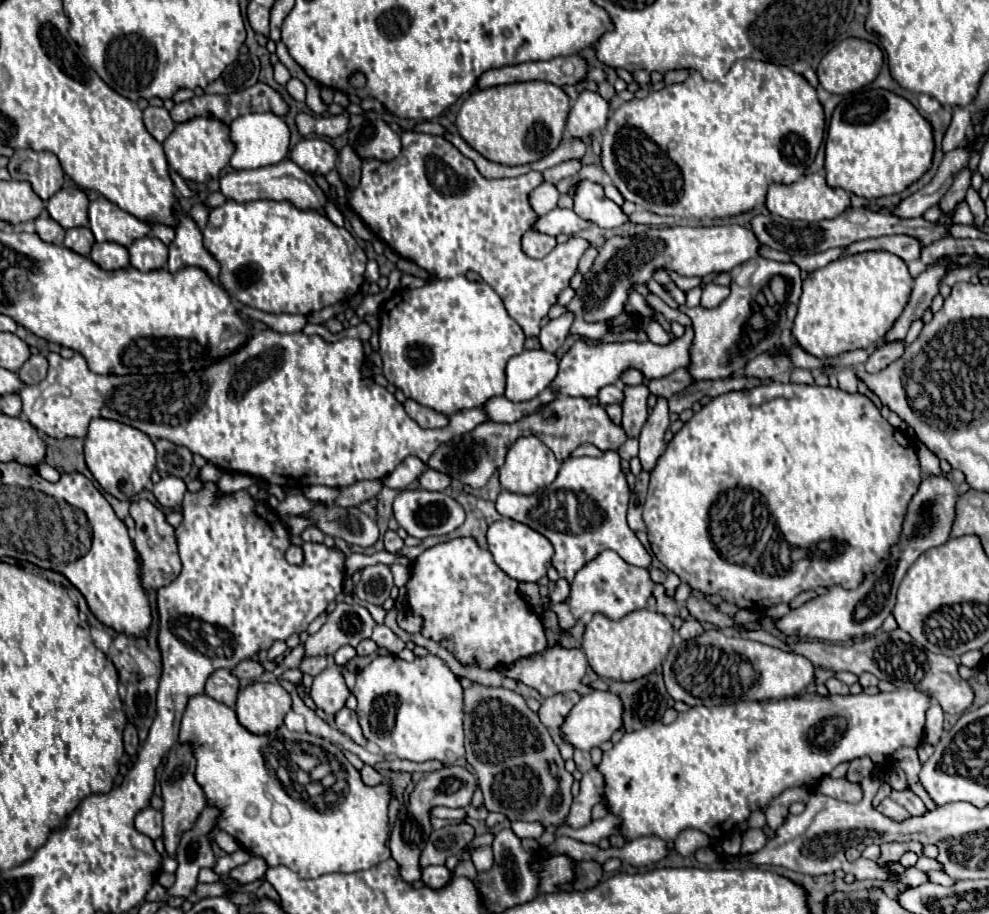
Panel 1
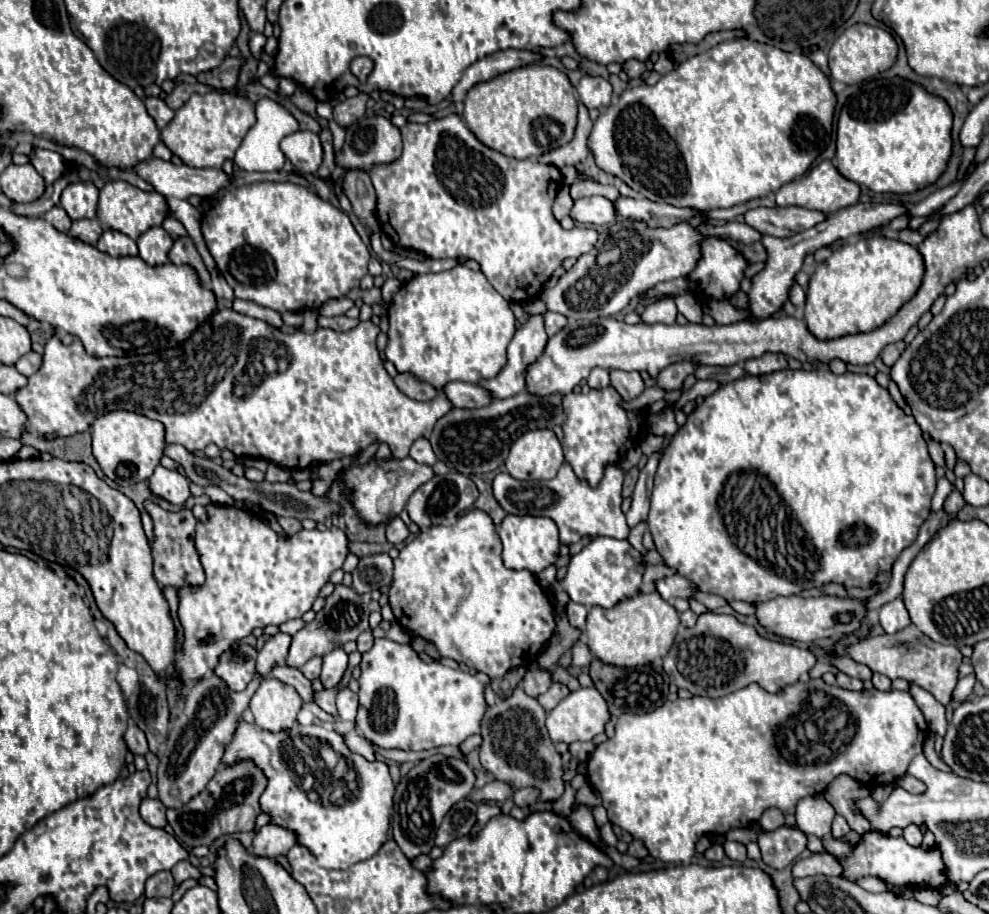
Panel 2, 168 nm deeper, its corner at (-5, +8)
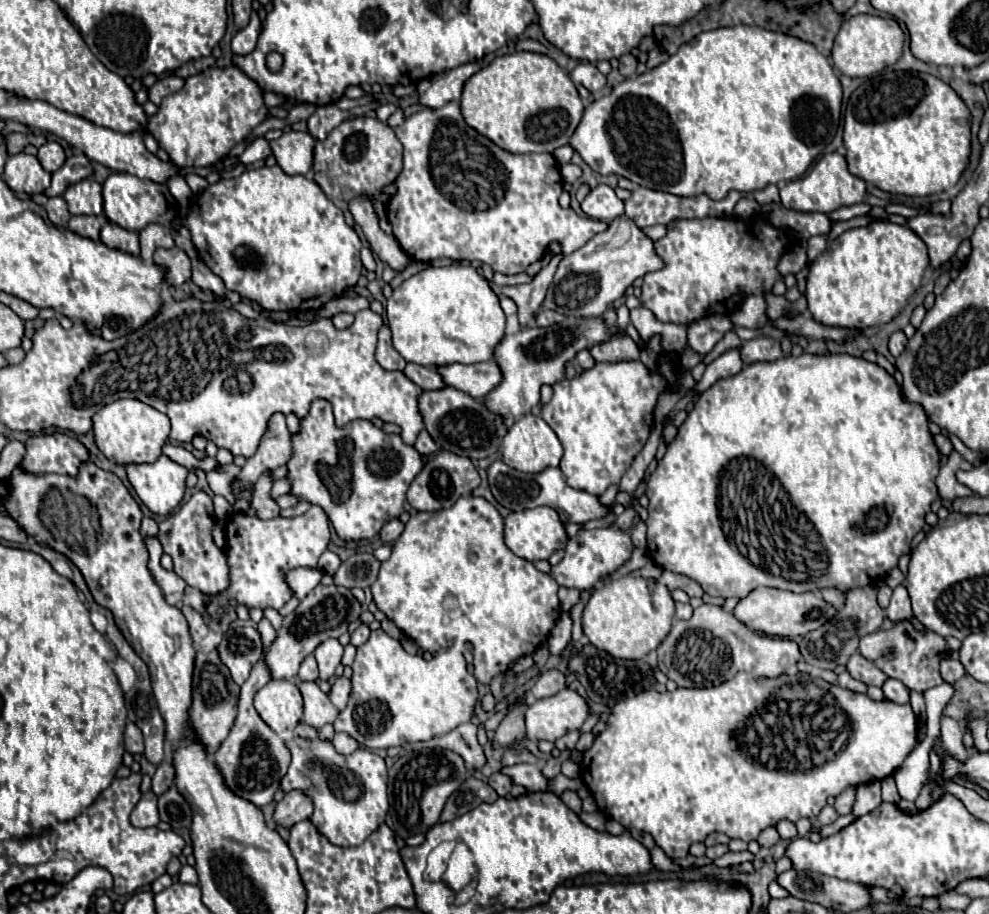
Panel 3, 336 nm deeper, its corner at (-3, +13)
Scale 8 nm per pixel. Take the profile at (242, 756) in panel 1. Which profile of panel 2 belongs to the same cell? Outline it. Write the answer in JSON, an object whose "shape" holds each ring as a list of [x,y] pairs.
{"shape":[[[240,720],[236,736],[226,748],[222,764],[254,760],[254,764],[268,776],[268,788],[264,796],[260,796],[262,810],[270,812],[276,824],[292,828],[300,836],[298,844],[304,844],[312,854],[320,856],[328,868],[348,870],[352,864],[374,856],[380,844],[388,840],[394,782],[384,762],[368,762],[364,756],[348,752],[344,738],[332,728],[326,728],[326,734],[318,738],[334,748],[334,752],[340,756],[340,764],[350,762],[350,768],[346,768],[340,782],[314,782],[312,792],[302,788],[300,776],[288,766],[284,758],[284,742],[294,740],[290,732],[274,734],[254,726],[252,722]]]}

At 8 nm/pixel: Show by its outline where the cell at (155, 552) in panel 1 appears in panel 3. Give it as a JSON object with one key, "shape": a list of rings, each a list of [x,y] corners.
{"shape":[[[196,491],[180,509],[178,513],[166,517],[160,523],[158,541],[162,543],[162,549],[166,555],[174,561],[174,573],[186,581],[188,587],[200,589],[206,593],[218,593],[228,587],[228,565],[224,559],[224,553],[214,545],[210,529],[214,525],[214,511],[212,511],[212,499]]]}

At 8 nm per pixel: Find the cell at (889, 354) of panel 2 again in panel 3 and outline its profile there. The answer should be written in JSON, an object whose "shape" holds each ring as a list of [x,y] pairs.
{"shape":[[[896,331],[896,333],[892,333],[892,337],[890,337],[890,343],[888,343],[888,349],[890,349],[890,353],[894,355],[894,357],[898,357],[902,351],[904,351],[904,347],[906,347],[906,335],[902,333],[902,331]]]}

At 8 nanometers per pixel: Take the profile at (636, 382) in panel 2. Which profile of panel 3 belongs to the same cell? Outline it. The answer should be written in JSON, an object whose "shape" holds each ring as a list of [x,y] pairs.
{"shape":[[[618,333],[612,337],[612,341],[608,341],[604,345],[594,345],[590,349],[590,353],[596,361],[604,361],[604,363],[620,363],[620,361],[638,361],[640,359],[640,349],[636,347],[636,343],[628,335],[620,337]]]}

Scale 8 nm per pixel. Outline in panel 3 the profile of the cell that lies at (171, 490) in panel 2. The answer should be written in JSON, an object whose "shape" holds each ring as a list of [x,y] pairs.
{"shape":[[[160,455],[154,463],[128,465],[128,479],[138,493],[140,501],[158,515],[170,513],[184,497],[188,469],[170,461],[166,455]]]}

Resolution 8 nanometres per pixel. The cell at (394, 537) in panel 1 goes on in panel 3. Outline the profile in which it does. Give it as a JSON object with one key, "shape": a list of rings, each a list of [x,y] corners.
{"shape":[[[392,519],[392,521],[388,521],[388,523],[382,527],[380,537],[382,537],[384,543],[394,543],[394,541],[400,537],[402,531],[404,531],[404,523],[402,523],[400,519]]]}

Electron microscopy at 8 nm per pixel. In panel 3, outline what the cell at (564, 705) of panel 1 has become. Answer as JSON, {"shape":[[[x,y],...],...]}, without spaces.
{"shape":[[[552,669],[552,671],[546,671],[538,677],[538,681],[536,681],[536,685],[532,687],[530,693],[532,693],[534,699],[544,699],[544,697],[550,697],[550,695],[556,695],[564,687],[566,687],[564,673]]]}

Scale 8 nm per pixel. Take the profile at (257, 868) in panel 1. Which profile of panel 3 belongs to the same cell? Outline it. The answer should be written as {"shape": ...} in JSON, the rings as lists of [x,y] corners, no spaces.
{"shape":[[[290,791],[284,795],[284,799],[276,805],[274,811],[274,823],[278,827],[294,827],[294,823],[308,819],[312,815],[312,801],[300,793],[300,791]]]}

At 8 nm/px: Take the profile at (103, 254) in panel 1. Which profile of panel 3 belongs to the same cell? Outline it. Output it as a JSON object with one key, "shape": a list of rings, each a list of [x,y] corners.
{"shape":[[[106,223],[100,231],[100,241],[110,247],[110,249],[120,249],[132,255],[140,255],[140,247],[138,247],[138,233],[122,229],[114,223]]]}

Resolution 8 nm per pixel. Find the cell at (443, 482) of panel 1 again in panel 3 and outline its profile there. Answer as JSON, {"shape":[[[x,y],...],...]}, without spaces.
{"shape":[[[314,401],[300,427],[300,433],[292,435],[294,455],[288,461],[292,493],[320,505],[342,539],[372,539],[384,523],[402,513],[406,491],[424,463],[414,447],[402,443],[400,435],[386,435],[364,419],[336,427],[328,401]]]}

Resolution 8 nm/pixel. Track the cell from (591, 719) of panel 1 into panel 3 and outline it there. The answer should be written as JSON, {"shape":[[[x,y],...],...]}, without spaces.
{"shape":[[[562,689],[558,695],[532,703],[524,717],[530,741],[556,741],[584,725],[590,717],[590,705],[578,691]]]}

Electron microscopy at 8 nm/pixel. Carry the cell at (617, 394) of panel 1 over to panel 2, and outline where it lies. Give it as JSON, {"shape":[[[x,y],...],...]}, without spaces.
{"shape":[[[594,368],[588,376],[588,386],[590,388],[606,388],[610,386],[610,380],[608,380],[608,372],[604,368]]]}

